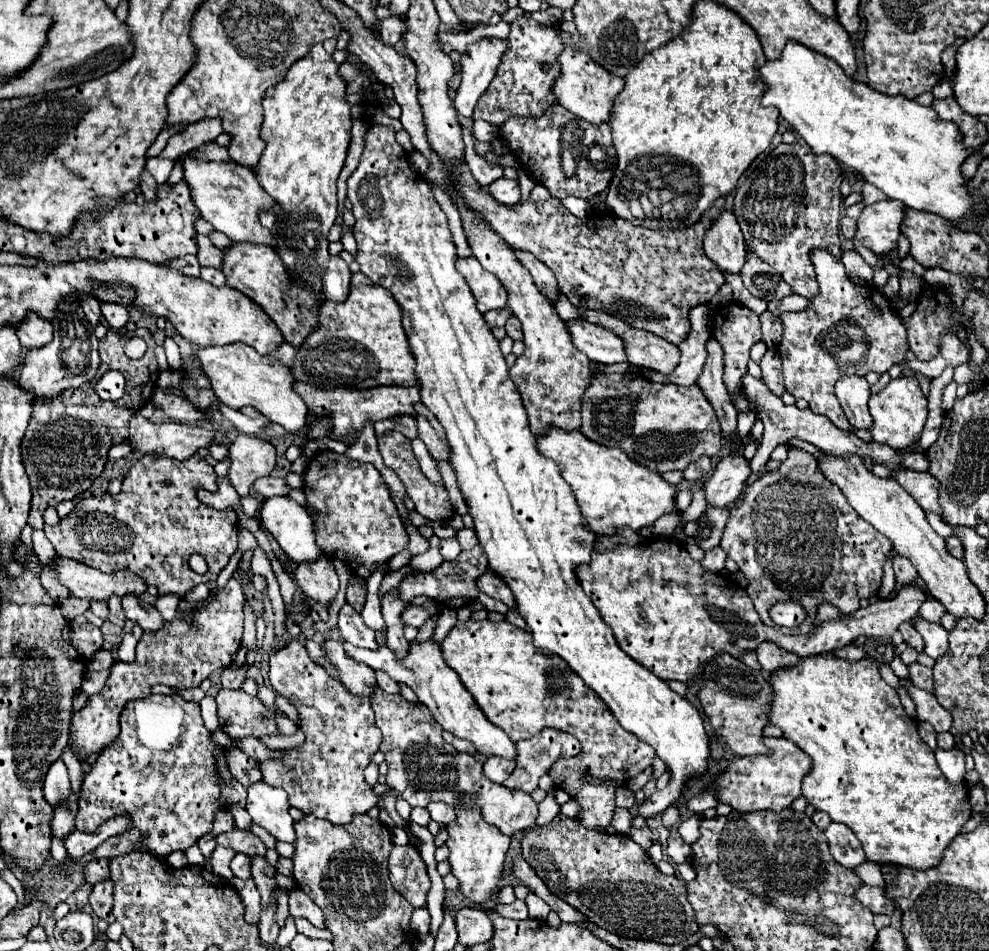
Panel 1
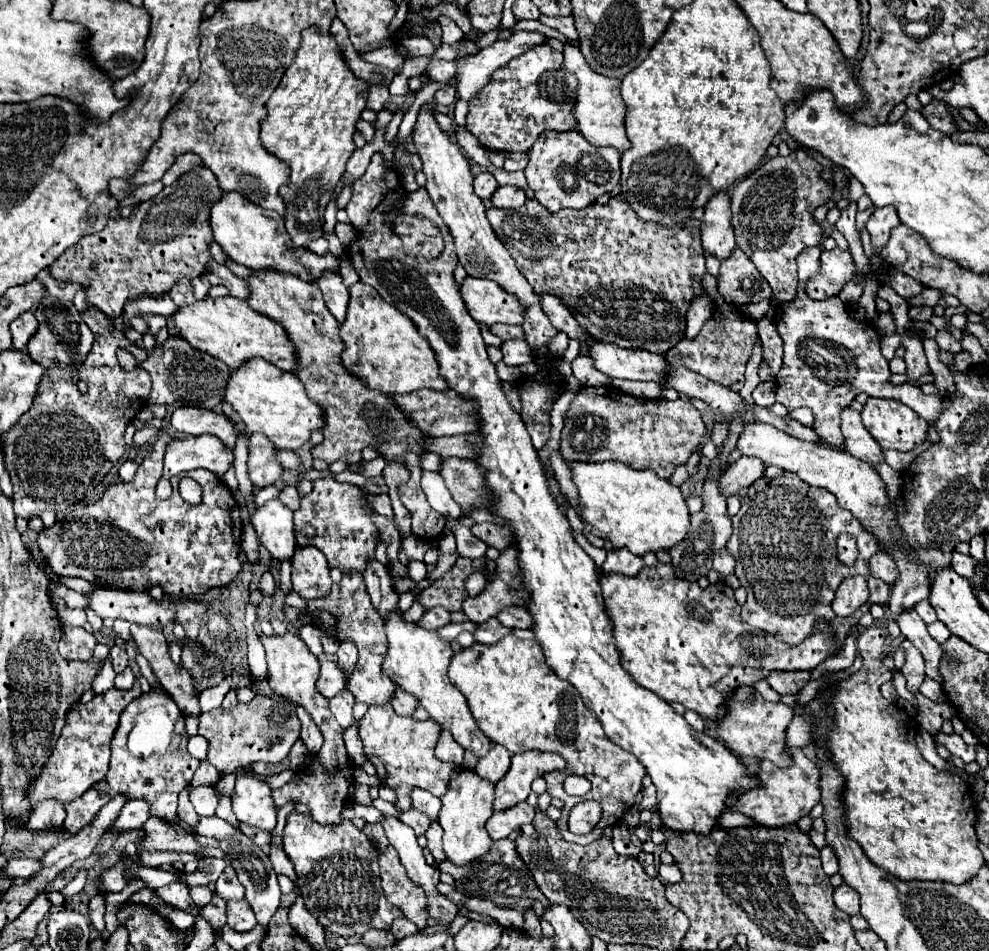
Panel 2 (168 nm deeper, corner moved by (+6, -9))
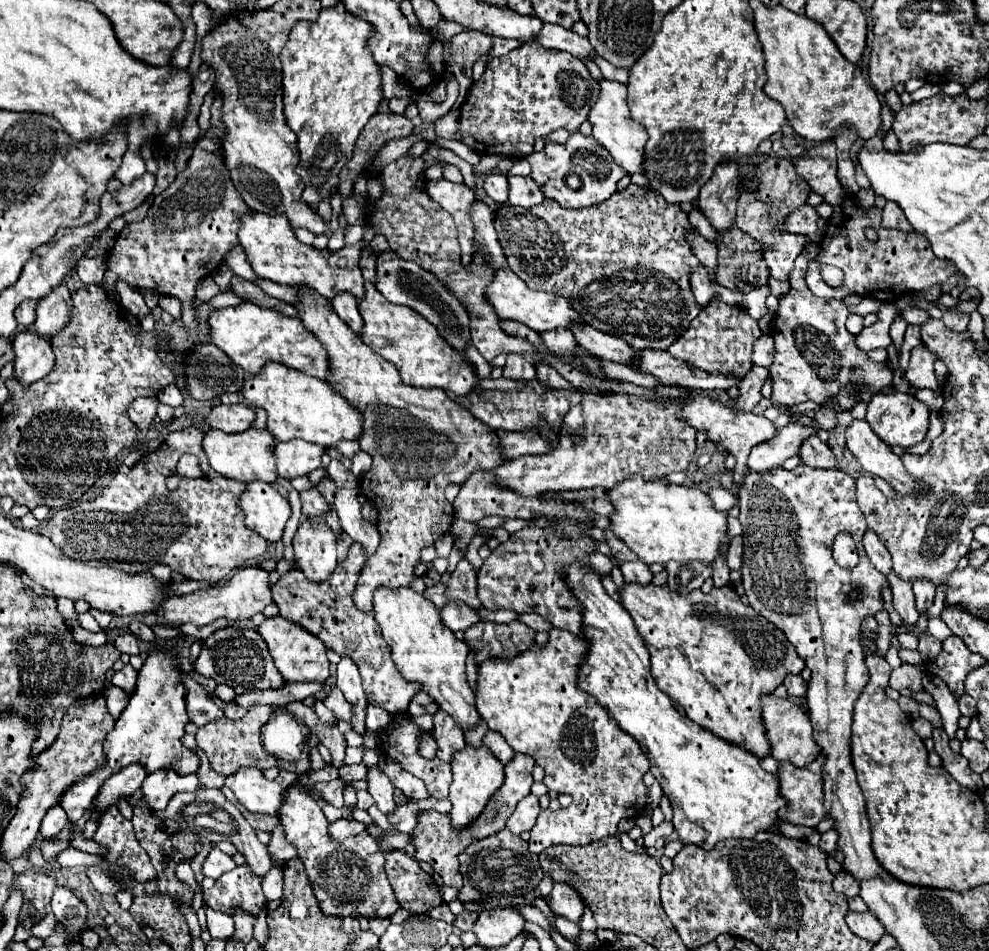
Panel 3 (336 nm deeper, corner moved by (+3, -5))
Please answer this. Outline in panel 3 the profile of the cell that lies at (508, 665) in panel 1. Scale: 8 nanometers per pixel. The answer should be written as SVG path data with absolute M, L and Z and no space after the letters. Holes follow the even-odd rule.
M553 627L549 631L547 645L535 643L535 649L519 653L515 661L499 661L499 657L495 657L491 661L483 661L477 669L475 705L487 727L499 731L515 751L531 755L545 769L543 783L549 789L573 797L573 803L567 809L555 812L541 810L535 827L530 831L529 849L533 853L541 853L549 845L557 843L587 845L601 837L617 835L617 823L621 819L637 817L637 813L641 815L647 807L647 787L643 785L643 775L649 771L649 761L645 753L631 735L619 731L617 723L609 719L607 711L597 705L593 697L575 685L577 665L583 661L585 653L587 641L583 637Z

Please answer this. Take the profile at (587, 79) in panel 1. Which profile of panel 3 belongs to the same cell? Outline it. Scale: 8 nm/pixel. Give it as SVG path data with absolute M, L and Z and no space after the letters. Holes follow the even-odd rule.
M599 81L599 97L589 113L589 123L593 129L593 137L599 145L603 145L617 165L627 169L627 173L641 173L643 163L643 145L649 139L647 131L641 123L633 121L627 107L627 87L619 81Z

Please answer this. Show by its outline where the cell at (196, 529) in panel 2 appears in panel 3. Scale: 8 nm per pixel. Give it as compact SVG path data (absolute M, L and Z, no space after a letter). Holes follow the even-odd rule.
M199 427L169 433L155 453L141 457L133 467L119 465L107 487L99 489L91 501L59 509L41 533L85 565L111 565L125 573L145 573L155 565L167 565L193 581L215 585L227 579L233 569L261 557L267 541L243 525L239 497L245 485L211 471L209 463L201 463L207 479L183 479L175 491L165 487L165 477L175 471L181 455L203 455L201 439Z

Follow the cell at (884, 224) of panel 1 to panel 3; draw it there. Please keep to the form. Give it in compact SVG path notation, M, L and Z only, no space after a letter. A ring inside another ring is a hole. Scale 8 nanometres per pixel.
M887 201L887 205L883 207L883 227L893 227L893 229L901 229L901 231L911 231L911 225L907 225L907 217L905 213L901 213L899 205Z

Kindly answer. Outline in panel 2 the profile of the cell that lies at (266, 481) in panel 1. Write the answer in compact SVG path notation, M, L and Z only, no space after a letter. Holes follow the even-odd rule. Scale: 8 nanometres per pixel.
M284 487L280 497L278 497L284 505L288 505L292 511L298 511L300 509L300 493L296 487Z

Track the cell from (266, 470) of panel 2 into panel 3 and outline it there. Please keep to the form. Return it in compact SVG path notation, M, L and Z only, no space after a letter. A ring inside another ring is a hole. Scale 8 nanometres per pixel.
M295 439L289 443L275 443L273 453L277 459L279 477L293 479L297 475L307 475L317 469L321 465L321 455L325 453L325 449Z

